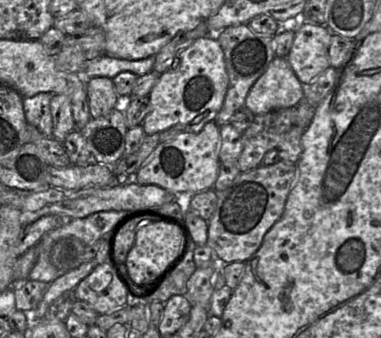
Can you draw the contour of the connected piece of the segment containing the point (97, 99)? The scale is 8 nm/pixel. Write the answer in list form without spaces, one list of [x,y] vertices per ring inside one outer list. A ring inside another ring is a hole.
[[[107,77],[89,78],[86,93],[91,118],[103,117],[124,102],[117,94],[112,79]]]

